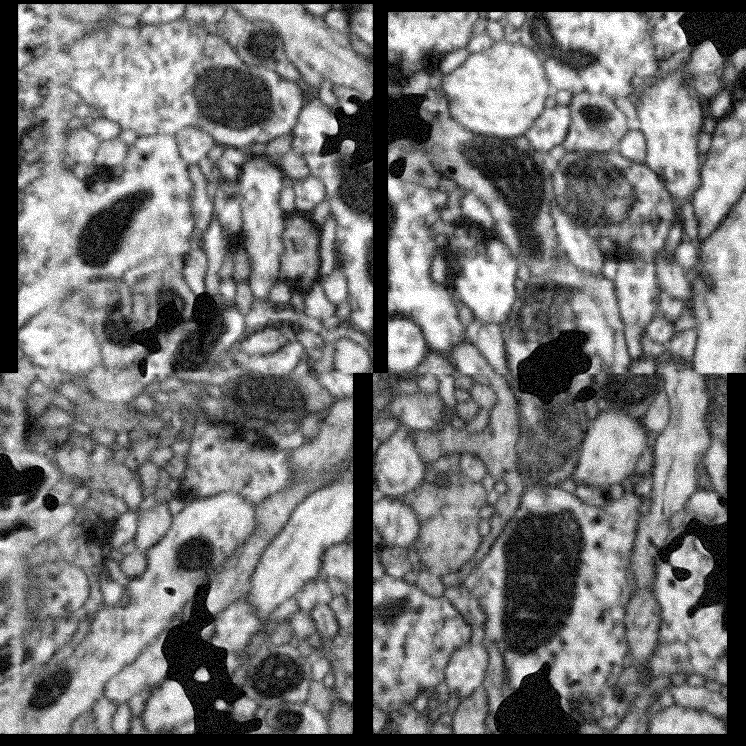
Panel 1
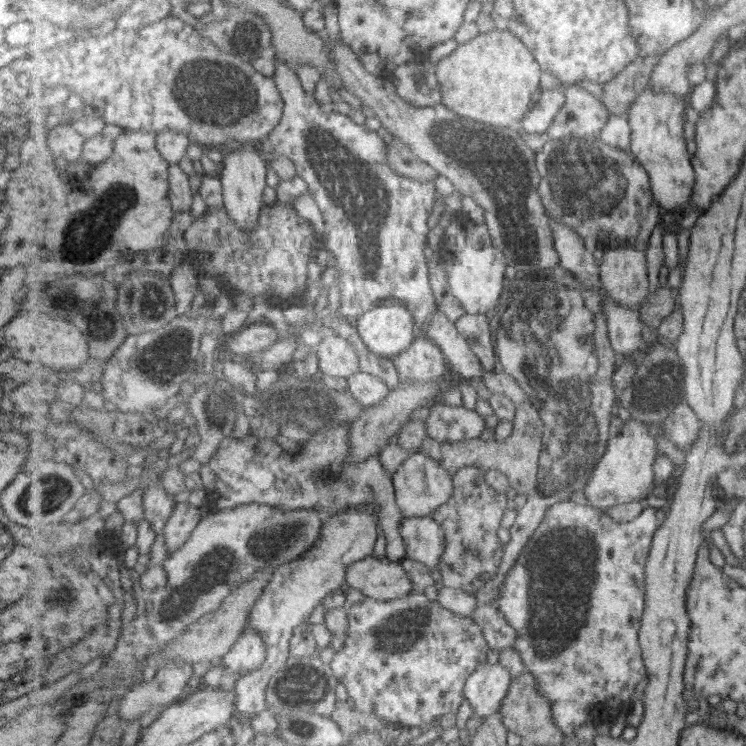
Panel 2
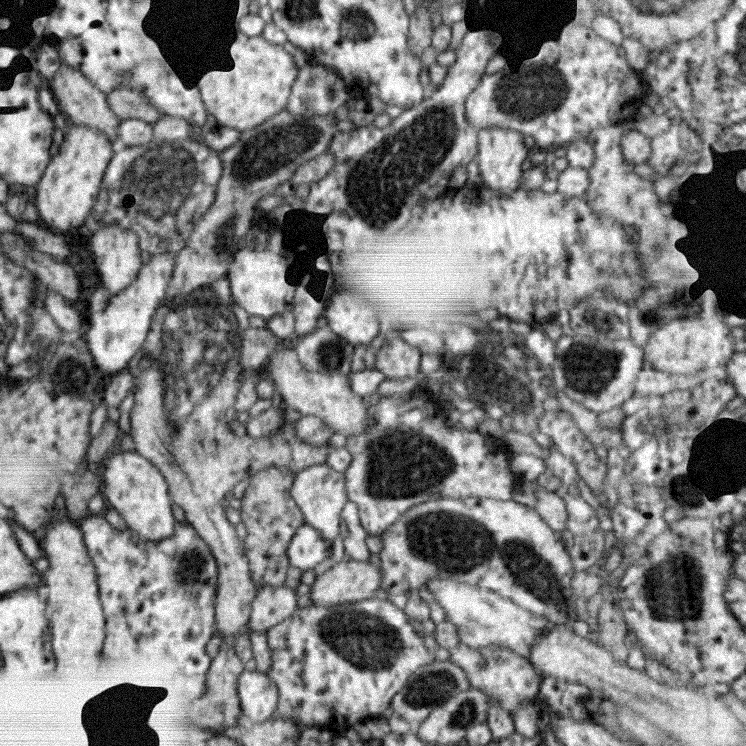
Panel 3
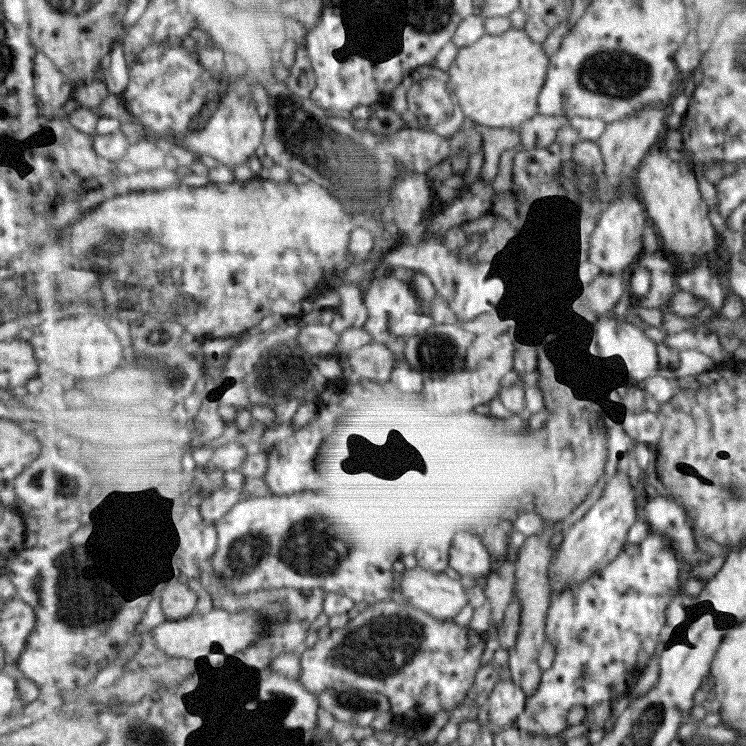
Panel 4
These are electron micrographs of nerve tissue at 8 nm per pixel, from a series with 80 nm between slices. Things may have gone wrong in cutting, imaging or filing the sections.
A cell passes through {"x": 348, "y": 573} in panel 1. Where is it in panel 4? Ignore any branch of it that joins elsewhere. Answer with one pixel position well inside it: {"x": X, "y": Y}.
{"x": 441, "y": 597}

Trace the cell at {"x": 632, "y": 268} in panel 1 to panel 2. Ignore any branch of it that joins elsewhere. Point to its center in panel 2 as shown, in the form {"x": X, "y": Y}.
{"x": 624, "y": 274}

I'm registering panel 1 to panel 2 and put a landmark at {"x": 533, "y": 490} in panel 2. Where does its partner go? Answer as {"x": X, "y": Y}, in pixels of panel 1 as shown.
{"x": 514, "y": 477}

